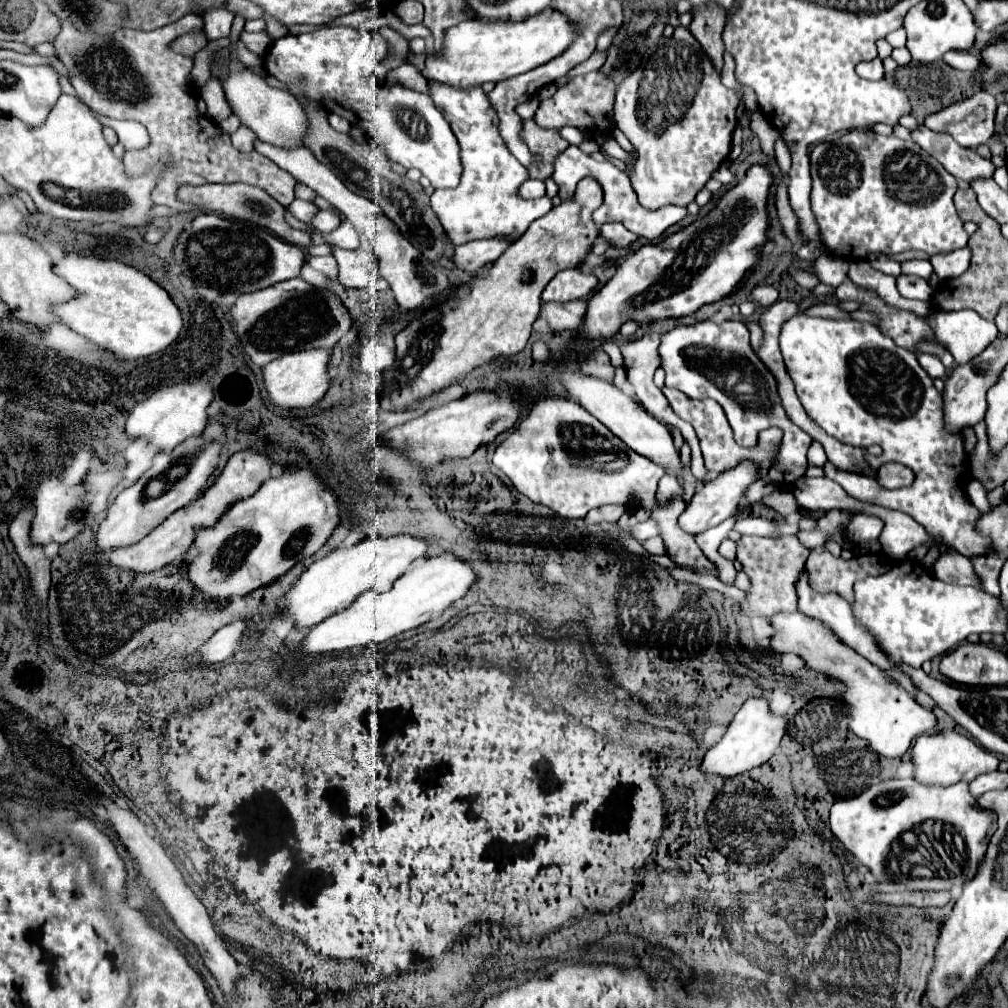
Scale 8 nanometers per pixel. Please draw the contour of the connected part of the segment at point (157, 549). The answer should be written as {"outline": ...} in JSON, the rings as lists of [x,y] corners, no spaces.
{"outline":[[[245,449],[245,451],[231,455],[231,459],[227,461],[219,479],[199,499],[189,503],[189,507],[183,507],[181,511],[175,511],[173,515],[169,515],[159,527],[155,527],[141,541],[115,549],[109,557],[109,561],[117,563],[117,567],[125,567],[131,571],[153,571],[153,569],[165,567],[167,563],[171,563],[175,559],[181,559],[187,553],[187,549],[193,545],[197,529],[213,527],[217,523],[217,519],[221,519],[221,515],[225,515],[237,501],[251,497],[261,487],[261,483],[271,477],[271,469],[275,465],[277,465],[277,461],[273,457],[269,457],[267,453],[253,451],[253,449]]]}

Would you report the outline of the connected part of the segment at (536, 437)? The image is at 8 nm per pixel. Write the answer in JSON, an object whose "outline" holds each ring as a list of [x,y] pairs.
{"outline":[[[537,393],[531,413],[521,419],[515,431],[495,449],[493,463],[511,479],[517,491],[535,503],[551,507],[565,519],[585,517],[591,509],[609,503],[627,505],[629,495],[635,493],[643,507],[653,509],[653,519],[659,523],[667,555],[675,563],[715,569],[715,565],[697,547],[695,539],[677,525],[679,515],[685,511],[683,499],[675,499],[667,507],[657,507],[655,491],[665,471],[647,457],[629,449],[601,421],[567,397],[543,397]]]}

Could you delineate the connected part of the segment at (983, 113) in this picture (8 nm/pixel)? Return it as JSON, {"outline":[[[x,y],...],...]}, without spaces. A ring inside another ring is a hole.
{"outline":[[[979,91],[969,99],[957,101],[939,113],[925,119],[925,127],[931,131],[945,131],[963,147],[979,147],[995,131],[995,109],[997,101],[987,91]],[[939,123],[943,127],[939,127]]]}

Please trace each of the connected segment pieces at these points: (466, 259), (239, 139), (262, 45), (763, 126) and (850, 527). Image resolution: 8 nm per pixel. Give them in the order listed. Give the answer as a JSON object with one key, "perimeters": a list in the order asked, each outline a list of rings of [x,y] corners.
{"perimeters":[[[[495,237],[485,241],[467,241],[457,247],[457,267],[475,271],[485,263],[495,263],[517,239],[519,237]]],[[[241,125],[235,133],[231,133],[231,141],[239,151],[249,152],[254,150],[255,133],[249,127]]],[[[243,31],[241,37],[239,37],[239,41],[241,41],[249,51],[257,53],[259,57],[263,57],[265,51],[267,51],[267,47],[271,45],[271,39],[269,39],[269,35],[267,35],[265,31],[263,31],[263,33],[247,33],[247,31]]],[[[747,111],[747,113],[749,113],[749,129],[753,131],[753,135],[759,137],[763,153],[773,155],[773,145],[775,145],[775,139],[779,137],[777,129],[761,113],[757,111]]],[[[854,515],[847,525],[847,537],[855,543],[877,539],[883,529],[883,521],[875,515]]]]}

